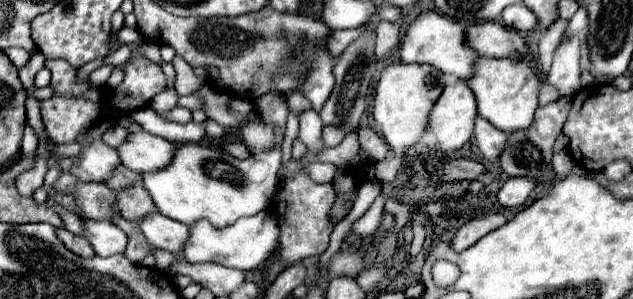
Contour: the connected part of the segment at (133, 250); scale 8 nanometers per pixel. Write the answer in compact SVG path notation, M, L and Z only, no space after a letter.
M116 215L114 217L114 223L128 235L128 247L126 247L126 257L132 261L132 263L140 263L146 255L150 255L154 251L154 247L144 239L144 233L140 231L138 227L138 221L126 221L122 219L122 215Z

